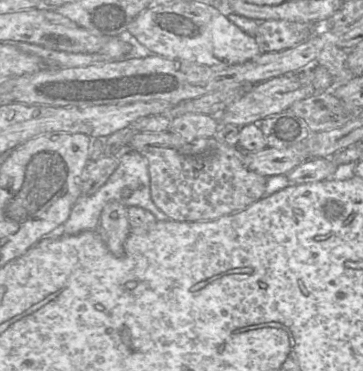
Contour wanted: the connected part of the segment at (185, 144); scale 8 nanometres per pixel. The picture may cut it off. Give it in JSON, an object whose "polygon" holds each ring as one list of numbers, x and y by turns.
{"polygon":[[170,131,136,132,129,144,147,159,152,201,171,221,212,221,243,211,265,196,267,178,245,166,244,155,246,152,238,146,222,144,214,137,188,140]]}

